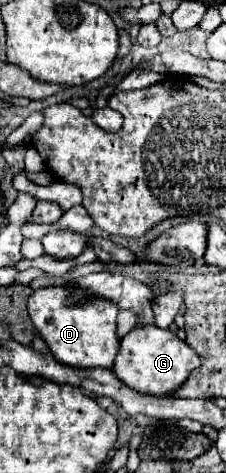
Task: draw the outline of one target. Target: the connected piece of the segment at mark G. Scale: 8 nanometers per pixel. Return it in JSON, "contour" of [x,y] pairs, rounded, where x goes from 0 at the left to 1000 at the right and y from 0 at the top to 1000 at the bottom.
{"contour":[[[611,689],[540,715],[540,732],[504,765],[504,791],[602,829],[664,837],[752,837],[770,825],[788,825],[796,808],[823,808],[832,791],[876,774],[876,748],[770,702],[699,689]]]}

